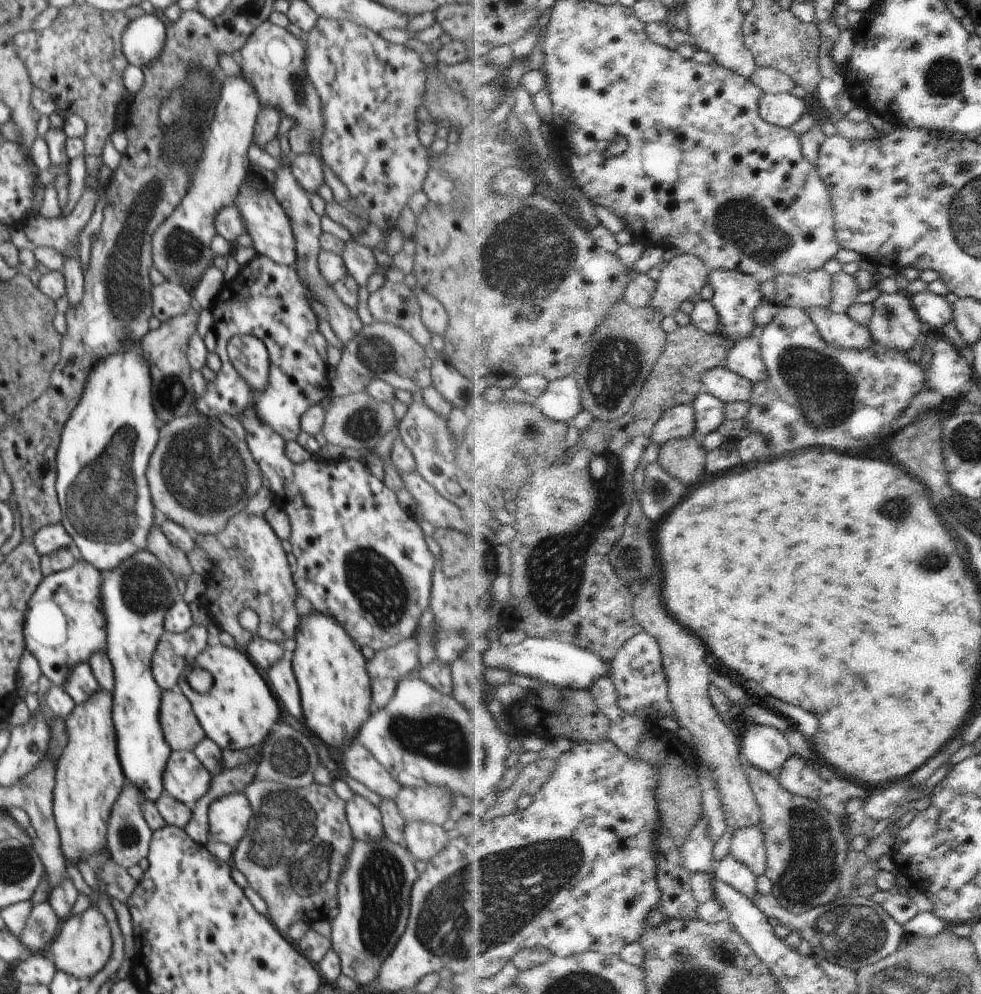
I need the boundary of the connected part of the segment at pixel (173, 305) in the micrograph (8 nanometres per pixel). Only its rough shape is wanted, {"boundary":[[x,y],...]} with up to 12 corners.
{"boundary":[[176,282],[151,285],[160,322],[188,314],[191,293]]}

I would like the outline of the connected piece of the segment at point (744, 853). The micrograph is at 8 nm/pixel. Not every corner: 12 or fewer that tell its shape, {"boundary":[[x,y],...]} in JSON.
{"boundary":[[760,826],[737,829],[730,853],[767,875],[769,851]]}

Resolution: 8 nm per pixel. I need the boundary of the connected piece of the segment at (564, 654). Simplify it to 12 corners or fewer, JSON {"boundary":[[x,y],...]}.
{"boundary":[[495,641],[485,666],[590,690],[614,662],[578,644]]}

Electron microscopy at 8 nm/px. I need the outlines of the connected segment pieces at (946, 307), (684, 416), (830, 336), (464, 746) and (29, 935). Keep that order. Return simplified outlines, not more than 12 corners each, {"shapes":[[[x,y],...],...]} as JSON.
{"shapes":[[[926,289],[912,300],[922,322],[941,335],[953,318],[944,295]],[[694,404],[671,409],[658,422],[653,441],[695,437]],[[812,308],[822,337],[844,350],[876,344],[849,312]],[[417,673],[356,743],[401,786],[452,794],[455,830],[484,821],[508,766],[474,714]],[[48,901],[33,906],[19,940],[41,953],[61,923]]]}

